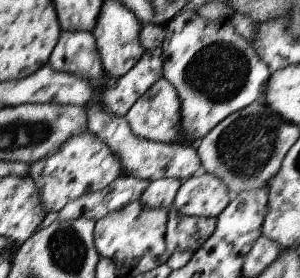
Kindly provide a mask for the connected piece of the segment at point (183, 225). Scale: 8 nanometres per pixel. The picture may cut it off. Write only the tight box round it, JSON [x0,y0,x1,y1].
[166,205,218,254]

